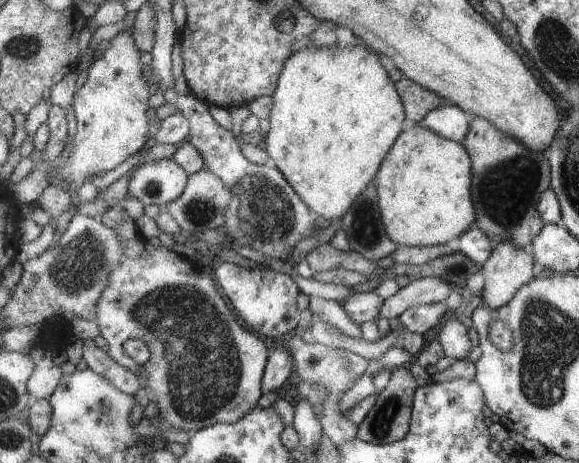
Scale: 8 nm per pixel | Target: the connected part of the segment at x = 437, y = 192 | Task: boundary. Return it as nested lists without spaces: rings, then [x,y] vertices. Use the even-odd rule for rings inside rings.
[[[421,124],[407,125],[376,176],[382,220],[388,236],[399,246],[441,246],[461,237],[478,221],[472,189],[472,157],[462,142],[452,141]]]

